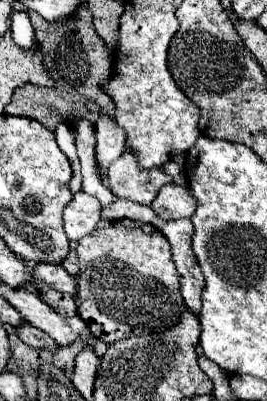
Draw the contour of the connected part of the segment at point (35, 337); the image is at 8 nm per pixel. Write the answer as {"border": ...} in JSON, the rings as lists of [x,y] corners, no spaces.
{"border":[[[22,321],[22,323],[16,327],[16,335],[18,335],[24,343],[28,343],[28,345],[32,345],[32,347],[46,347],[46,349],[56,349],[56,347],[58,347],[52,337],[48,337],[44,331],[40,331],[38,327],[34,327],[34,325],[28,323],[28,321]]]}

